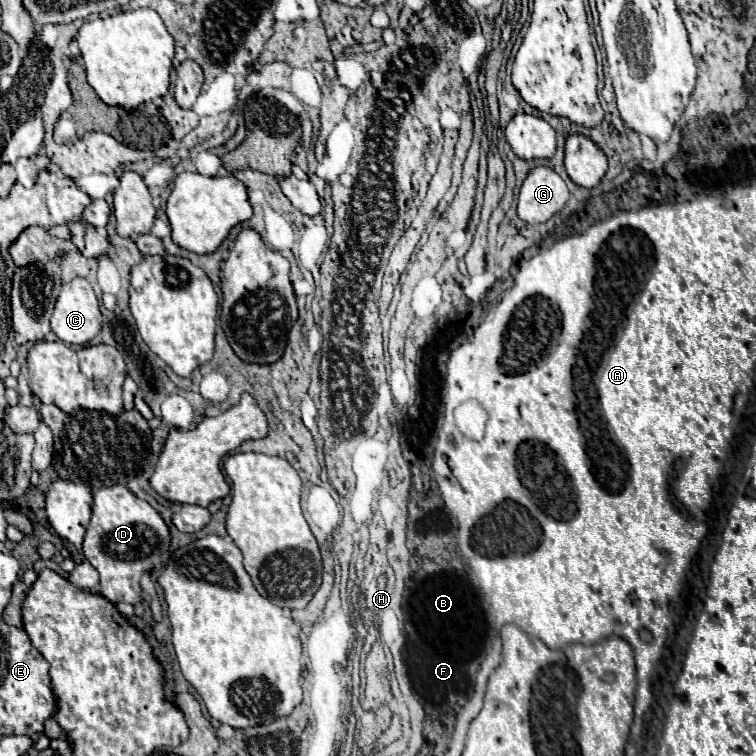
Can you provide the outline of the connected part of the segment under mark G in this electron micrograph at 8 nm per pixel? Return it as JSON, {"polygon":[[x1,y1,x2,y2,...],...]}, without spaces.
{"polygon":[[534,167,520,187,518,217,530,225,546,223,564,209,568,189,562,177,550,167]]}

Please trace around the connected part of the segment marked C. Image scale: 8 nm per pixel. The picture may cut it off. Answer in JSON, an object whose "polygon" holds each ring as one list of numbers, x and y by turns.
{"polygon":[[82,277,62,285,52,319,56,337,70,345,86,345,102,329,102,313,90,283]]}

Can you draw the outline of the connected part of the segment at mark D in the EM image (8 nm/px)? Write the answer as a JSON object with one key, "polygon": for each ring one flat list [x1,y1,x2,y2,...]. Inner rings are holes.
{"polygon":[[124,485,94,491,92,521,84,537,84,557,100,573,100,593,112,603,140,603,140,577,162,567,162,555,170,549,170,529,162,515,146,501,138,499]]}

